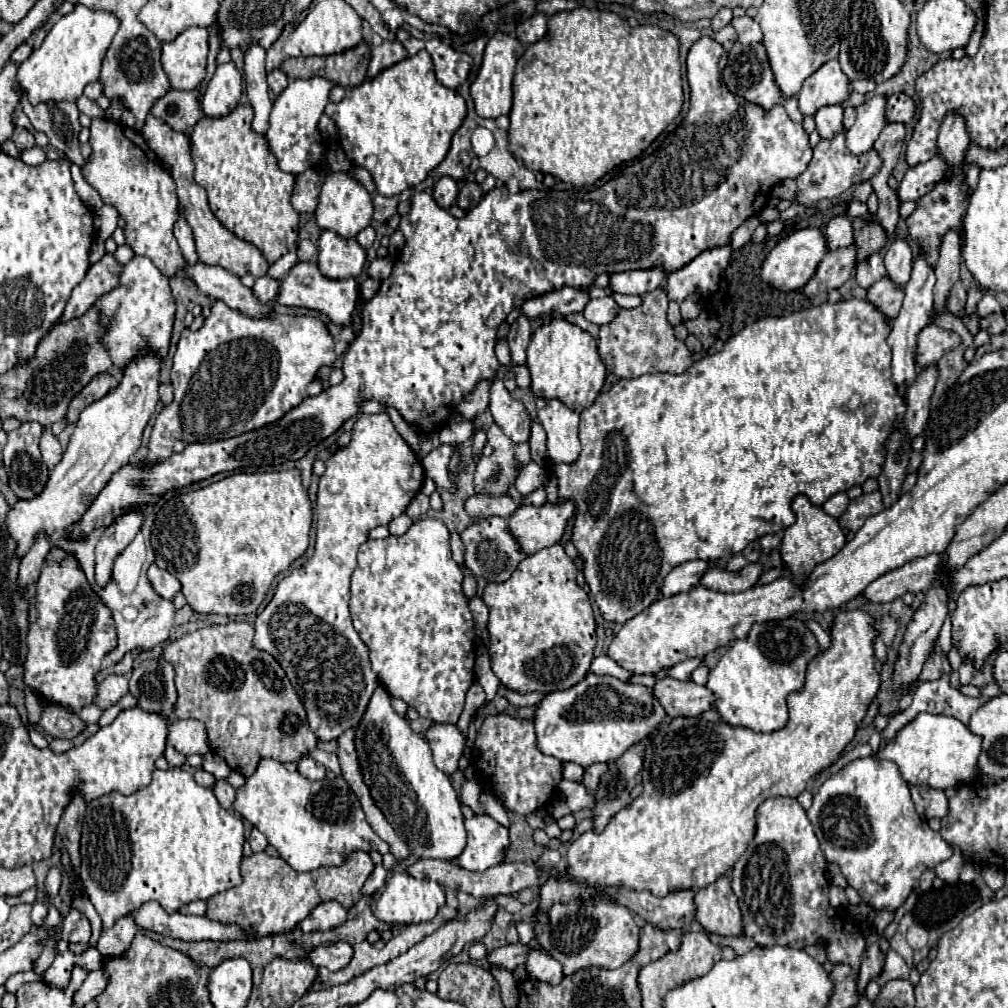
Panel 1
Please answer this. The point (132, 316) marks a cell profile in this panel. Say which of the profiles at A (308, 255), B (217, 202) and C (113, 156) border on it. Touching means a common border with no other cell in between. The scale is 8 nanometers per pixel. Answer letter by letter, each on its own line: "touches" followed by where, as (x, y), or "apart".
A: apart
B: apart
C: touches (153, 263)

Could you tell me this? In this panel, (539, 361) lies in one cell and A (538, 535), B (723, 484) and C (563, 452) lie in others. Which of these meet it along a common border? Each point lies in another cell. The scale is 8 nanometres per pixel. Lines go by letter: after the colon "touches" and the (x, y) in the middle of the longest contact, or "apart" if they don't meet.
A: apart
B: touches (590, 405)
C: touches (560, 401)

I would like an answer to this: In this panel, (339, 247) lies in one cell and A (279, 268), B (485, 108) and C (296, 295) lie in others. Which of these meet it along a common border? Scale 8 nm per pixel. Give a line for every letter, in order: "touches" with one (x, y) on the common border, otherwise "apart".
A: apart
B: apart
C: touches (331, 277)

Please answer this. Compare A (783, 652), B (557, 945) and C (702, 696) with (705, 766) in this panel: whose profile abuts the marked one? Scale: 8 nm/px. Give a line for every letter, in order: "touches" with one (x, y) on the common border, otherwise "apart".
A: touches (787, 706)
B: touches (563, 902)
C: touches (682, 716)

